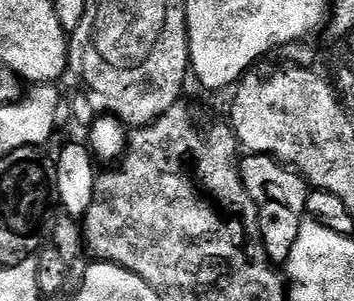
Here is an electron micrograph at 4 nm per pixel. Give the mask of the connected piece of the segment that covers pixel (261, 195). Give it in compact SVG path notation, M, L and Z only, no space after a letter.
M248 153L239 158L238 164L242 183L256 205L264 250L273 262L287 262L294 239L298 237L300 222L306 215L310 186L299 173L285 167L266 153Z

